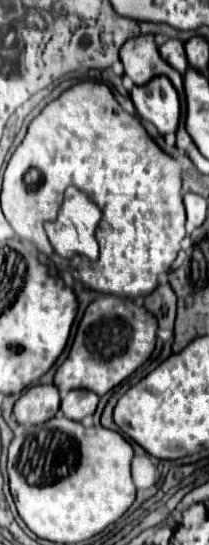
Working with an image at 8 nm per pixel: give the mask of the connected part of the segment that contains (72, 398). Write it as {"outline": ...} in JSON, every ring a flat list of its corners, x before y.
{"outline":[[71,390,61,400,61,412,71,420,83,420,85,416,95,412,97,402,99,402,99,396,91,390]]}

